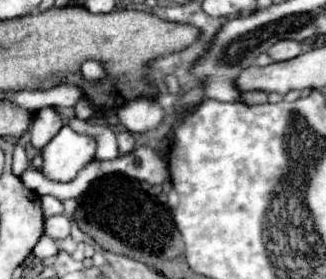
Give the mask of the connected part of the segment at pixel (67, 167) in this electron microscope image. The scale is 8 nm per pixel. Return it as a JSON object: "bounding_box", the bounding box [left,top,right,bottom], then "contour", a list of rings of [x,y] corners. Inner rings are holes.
{"bounding_box":[40,125,96,181],"contour":[[[64,125],[58,135],[42,149],[40,173],[52,181],[72,181],[76,173],[94,159],[96,141]]]}

